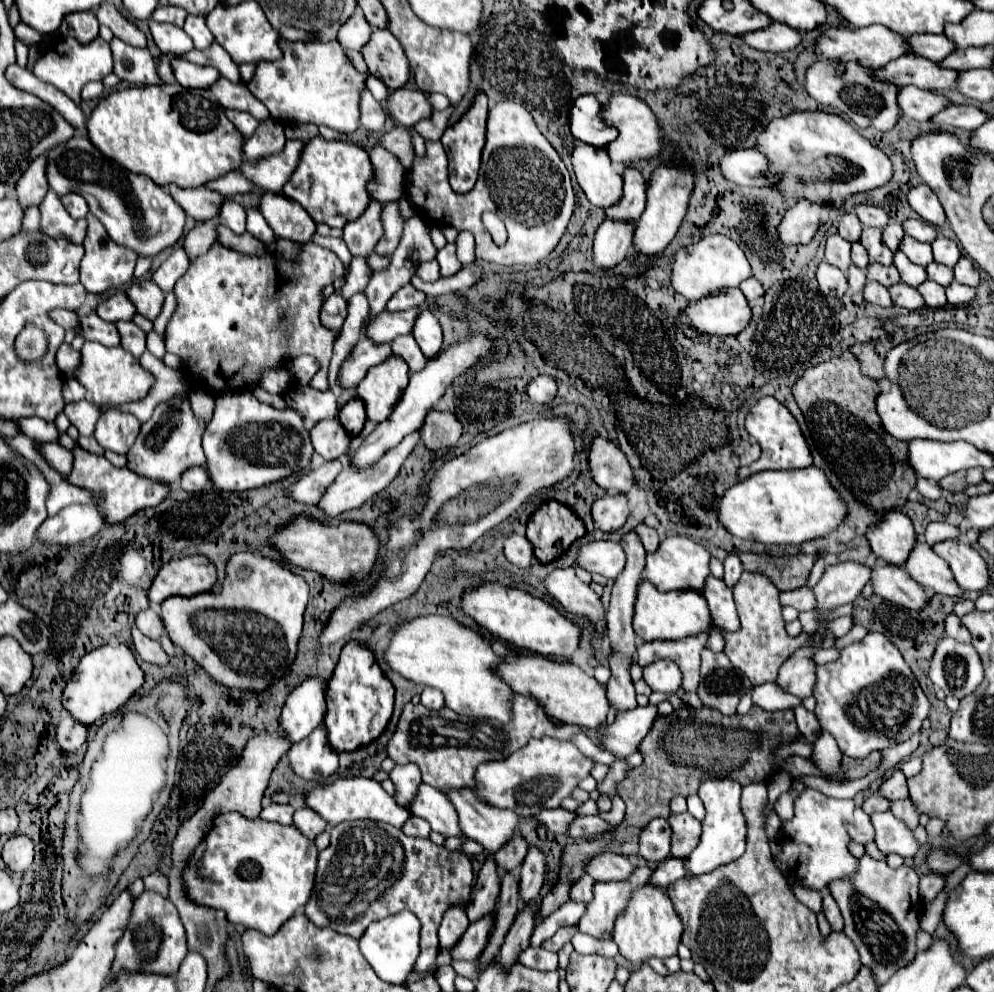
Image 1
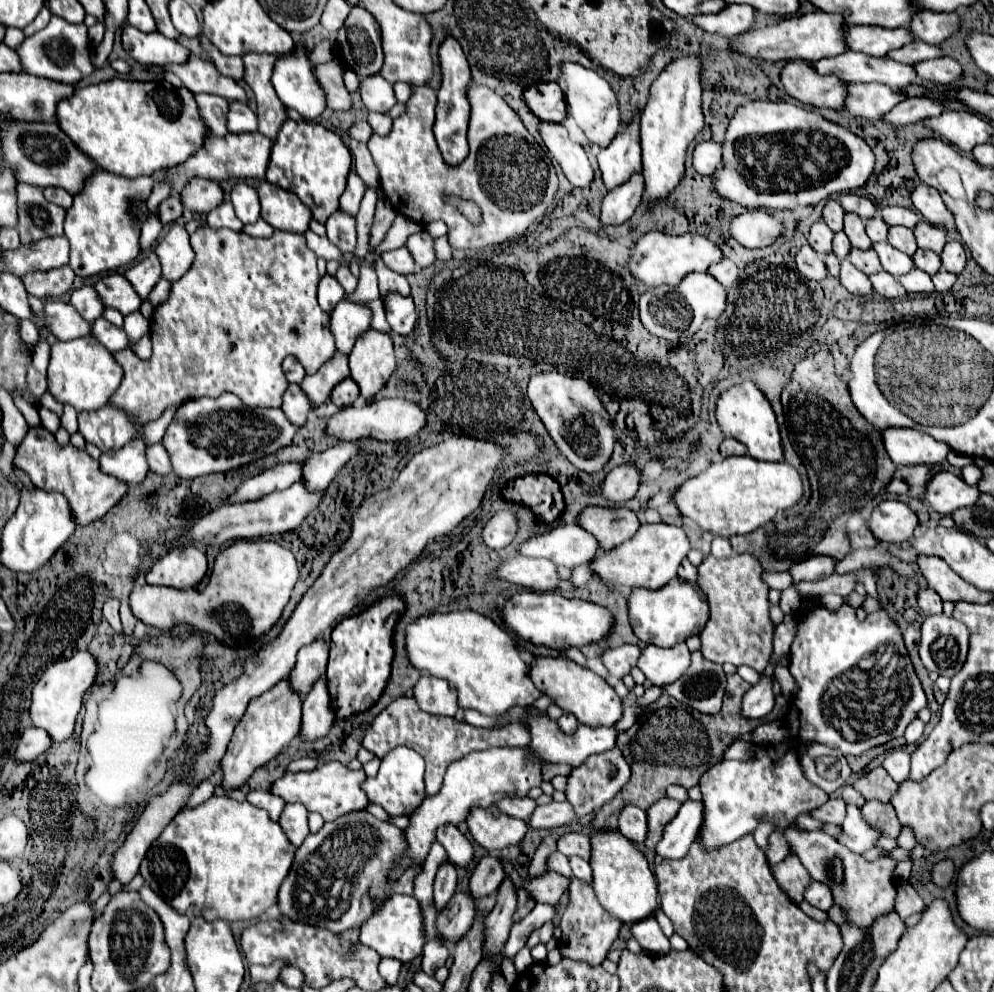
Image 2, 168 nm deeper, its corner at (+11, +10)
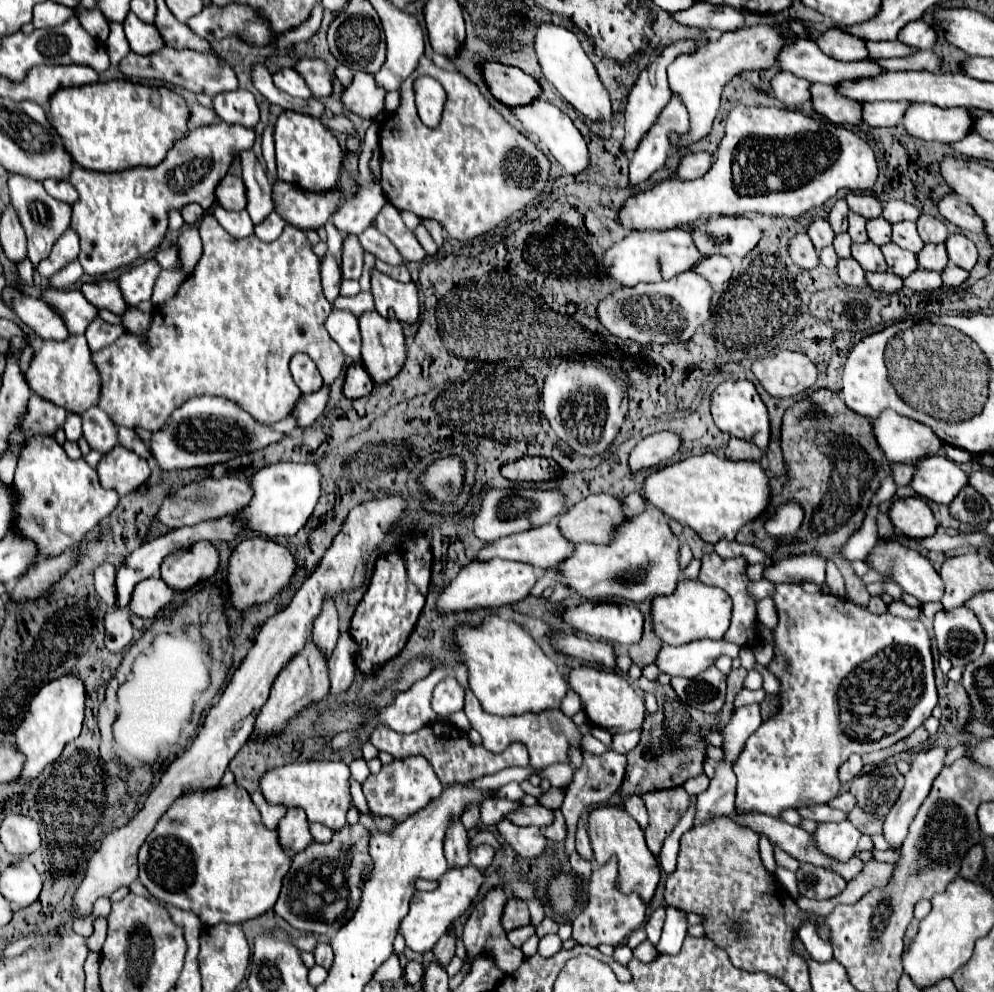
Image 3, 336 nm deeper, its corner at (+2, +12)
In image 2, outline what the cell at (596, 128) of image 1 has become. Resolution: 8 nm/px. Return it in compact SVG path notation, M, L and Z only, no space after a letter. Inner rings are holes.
M537 82L523 90L525 106L539 118L561 122L565 118L565 102L561 88L555 82Z

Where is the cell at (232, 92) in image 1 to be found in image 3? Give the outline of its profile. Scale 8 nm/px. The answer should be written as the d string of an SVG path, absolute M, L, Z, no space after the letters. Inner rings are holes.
M162 48L160 52L156 52L152 56L140 56L140 54L130 52L120 62L120 70L126 76L134 76L134 78L158 78L164 82L172 82L172 84L184 86L190 92L202 92L210 98L238 88L238 80L236 80L232 66L228 62L224 62L220 56L210 54L210 52L200 54L194 50L174 50L174 48Z

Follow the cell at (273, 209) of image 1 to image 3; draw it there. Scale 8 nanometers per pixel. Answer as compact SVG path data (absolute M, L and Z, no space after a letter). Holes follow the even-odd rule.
M276 180L272 186L272 200L276 212L296 228L318 230L334 214L338 204L338 190L314 194L298 188L296 184Z

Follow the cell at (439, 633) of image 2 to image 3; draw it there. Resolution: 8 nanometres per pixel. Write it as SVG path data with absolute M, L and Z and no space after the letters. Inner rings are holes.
M500 616L486 618L490 618L486 624L454 626L448 644L458 660L466 664L466 670L470 672L468 688L480 700L482 708L498 716L558 708L560 700L568 692L568 682L558 672L556 664L542 652L536 640L522 626L502 620Z

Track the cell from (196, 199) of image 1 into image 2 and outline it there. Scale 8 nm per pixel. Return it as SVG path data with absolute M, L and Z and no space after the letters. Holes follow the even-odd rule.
M197 180L197 182L189 182L189 186L185 186L185 194L181 194L181 200L195 214L207 214L225 202L225 194L223 194L223 188L219 186L219 182Z

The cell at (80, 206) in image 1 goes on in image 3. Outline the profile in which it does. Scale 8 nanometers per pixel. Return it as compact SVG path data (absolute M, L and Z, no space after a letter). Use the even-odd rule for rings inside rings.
M44 180L44 188L50 196L54 196L60 202L74 204L78 200L78 192L72 188L70 182L58 182L58 180Z

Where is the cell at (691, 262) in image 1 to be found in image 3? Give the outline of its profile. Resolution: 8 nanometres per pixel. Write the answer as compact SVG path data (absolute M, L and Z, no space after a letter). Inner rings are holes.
M674 228L664 232L630 232L622 242L614 244L604 254L604 268L612 274L612 278L624 286L636 286L638 282L660 282L670 280L686 270L692 270L700 260L704 260L702 252L698 252L692 234Z

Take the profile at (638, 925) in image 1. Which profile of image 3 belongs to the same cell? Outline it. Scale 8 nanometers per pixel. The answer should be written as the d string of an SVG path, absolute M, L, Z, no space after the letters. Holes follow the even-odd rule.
M620 806L594 808L594 810L590 810L588 834L590 834L590 842L592 842L592 850L594 850L594 860L598 866L604 866L612 856L616 856L616 860L618 860L618 890L636 892L648 904L660 882L660 868L658 868L658 860L648 850L644 832L636 824L636 820Z

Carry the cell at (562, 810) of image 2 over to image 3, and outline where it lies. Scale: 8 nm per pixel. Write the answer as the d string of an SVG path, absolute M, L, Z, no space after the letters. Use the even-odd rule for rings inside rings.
M536 804L536 806L522 806L520 810L512 812L506 816L508 820L512 820L518 826L538 826L538 828L546 828L550 826L550 820L554 820L554 810Z

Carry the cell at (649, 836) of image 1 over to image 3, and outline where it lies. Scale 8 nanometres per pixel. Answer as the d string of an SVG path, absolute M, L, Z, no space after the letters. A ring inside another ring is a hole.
M630 796L630 798L624 802L624 808L626 808L626 812L630 812L630 816L640 824L640 828L646 830L646 824L648 824L648 812L646 812L646 806L644 806L642 798Z

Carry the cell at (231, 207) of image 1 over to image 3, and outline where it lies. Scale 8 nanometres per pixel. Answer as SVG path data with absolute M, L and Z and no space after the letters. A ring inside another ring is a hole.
M216 206L214 208L214 218L234 238L244 238L244 236L250 236L252 234L254 224L252 224L252 220L250 220L250 216L248 216L246 210L232 212L232 210L224 210L222 206Z

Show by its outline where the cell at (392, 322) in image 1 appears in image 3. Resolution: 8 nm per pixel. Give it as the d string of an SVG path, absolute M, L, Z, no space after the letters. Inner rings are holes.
M332 310L326 320L326 330L348 358L360 362L360 330L358 318L352 312Z

